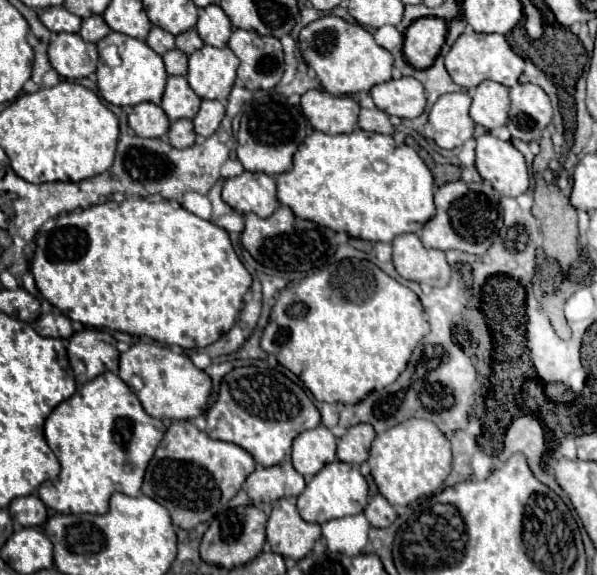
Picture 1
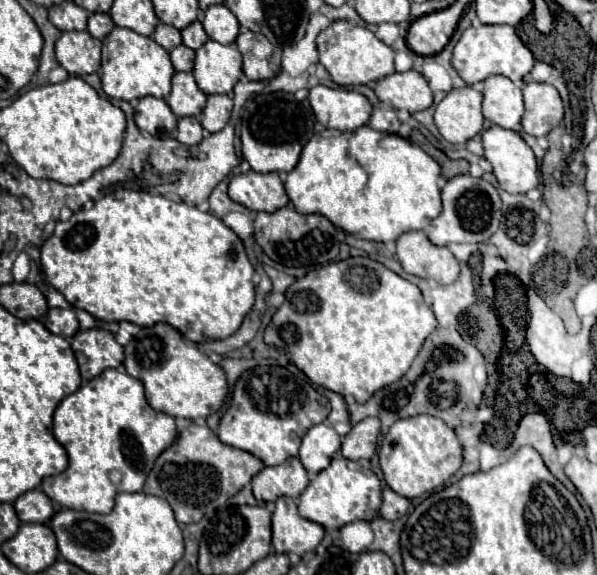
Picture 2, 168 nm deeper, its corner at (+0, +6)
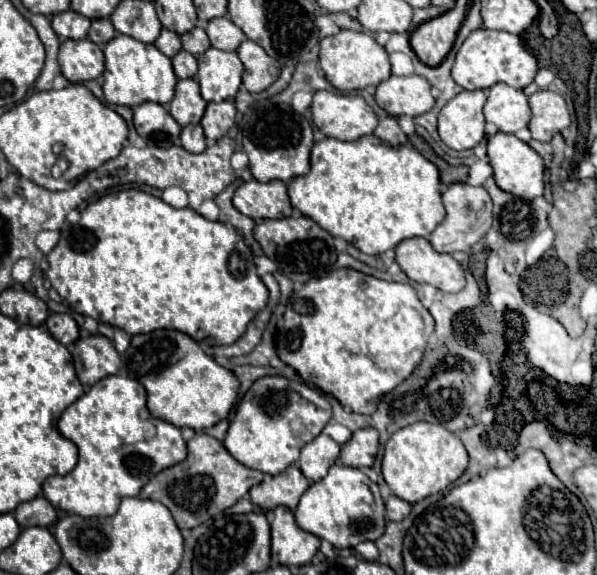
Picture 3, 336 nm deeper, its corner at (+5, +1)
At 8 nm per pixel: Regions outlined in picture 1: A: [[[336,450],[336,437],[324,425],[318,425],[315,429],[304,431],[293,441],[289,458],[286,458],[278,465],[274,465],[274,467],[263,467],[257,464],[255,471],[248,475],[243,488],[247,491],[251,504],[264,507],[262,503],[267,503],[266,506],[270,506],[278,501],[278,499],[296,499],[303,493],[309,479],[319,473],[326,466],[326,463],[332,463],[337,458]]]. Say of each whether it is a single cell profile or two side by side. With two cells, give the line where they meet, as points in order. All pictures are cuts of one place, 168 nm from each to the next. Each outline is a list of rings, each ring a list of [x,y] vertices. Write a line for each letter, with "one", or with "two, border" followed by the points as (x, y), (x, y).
A: two, border (290, 457), (292, 466), (307, 481)

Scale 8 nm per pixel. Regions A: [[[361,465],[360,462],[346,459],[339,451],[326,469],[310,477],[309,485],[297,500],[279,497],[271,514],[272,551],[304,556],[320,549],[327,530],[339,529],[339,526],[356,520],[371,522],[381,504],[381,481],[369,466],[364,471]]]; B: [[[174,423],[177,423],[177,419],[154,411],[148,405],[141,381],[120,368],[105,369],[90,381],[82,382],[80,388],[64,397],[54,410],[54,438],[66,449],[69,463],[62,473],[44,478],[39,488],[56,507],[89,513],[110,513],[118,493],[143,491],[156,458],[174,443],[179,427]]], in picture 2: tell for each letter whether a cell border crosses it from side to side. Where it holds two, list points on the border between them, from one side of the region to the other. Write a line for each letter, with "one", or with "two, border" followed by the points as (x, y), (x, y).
A: two, border (297, 500), (298, 512), (302, 516), (318, 522), (326, 530)
B: one

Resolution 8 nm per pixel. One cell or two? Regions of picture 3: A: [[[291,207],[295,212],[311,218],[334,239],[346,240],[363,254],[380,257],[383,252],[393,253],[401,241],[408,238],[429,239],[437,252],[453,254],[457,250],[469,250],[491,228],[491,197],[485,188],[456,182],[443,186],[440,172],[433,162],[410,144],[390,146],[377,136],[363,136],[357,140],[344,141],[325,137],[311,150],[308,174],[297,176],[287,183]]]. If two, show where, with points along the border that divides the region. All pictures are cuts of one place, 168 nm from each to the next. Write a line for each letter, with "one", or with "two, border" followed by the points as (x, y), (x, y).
A: two, border (443, 186), (441, 189), (441, 200), (445, 215), (432, 230), (429, 238)

